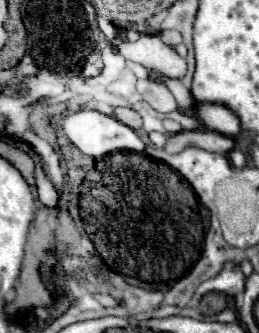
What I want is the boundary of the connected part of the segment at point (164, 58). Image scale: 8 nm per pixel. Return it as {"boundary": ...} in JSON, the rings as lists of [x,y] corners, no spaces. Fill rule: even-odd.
{"boundary":[[[99,18],[99,28],[105,34],[109,46],[113,46],[115,52],[125,56],[127,60],[137,62],[163,78],[181,80],[185,76],[187,72],[185,60],[171,46],[163,44],[157,36],[141,34],[139,40],[129,42],[125,36],[119,34],[119,30],[111,22],[103,18]]]}

